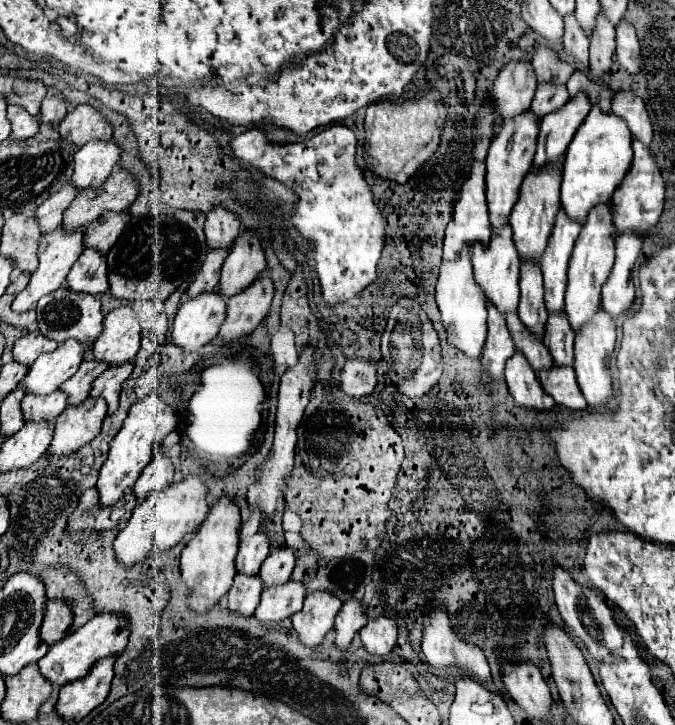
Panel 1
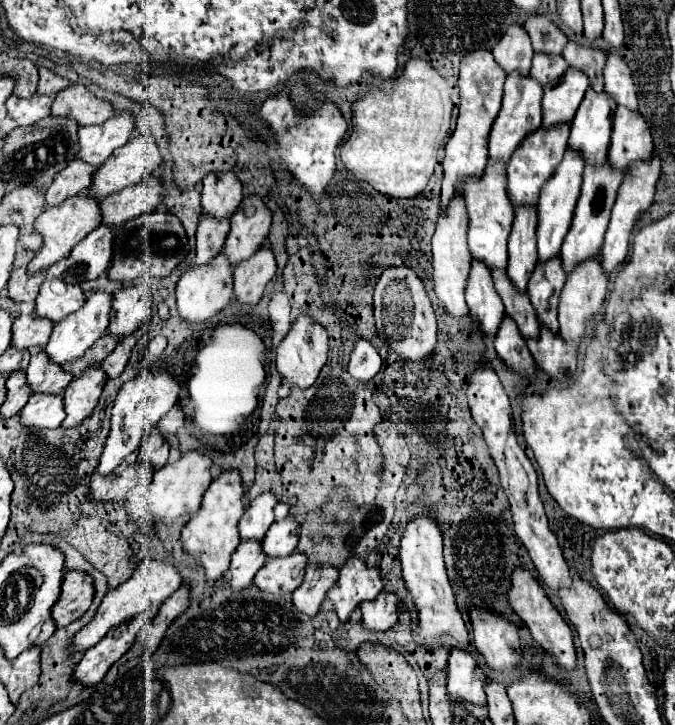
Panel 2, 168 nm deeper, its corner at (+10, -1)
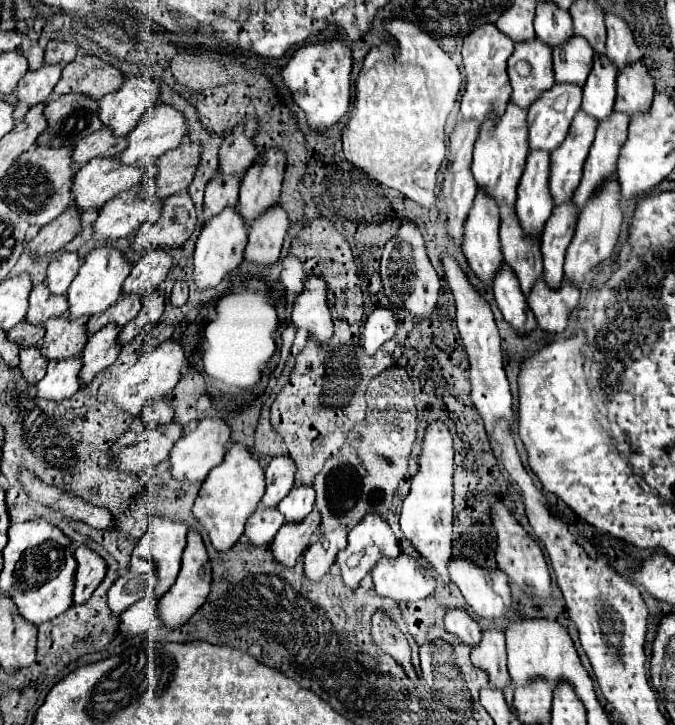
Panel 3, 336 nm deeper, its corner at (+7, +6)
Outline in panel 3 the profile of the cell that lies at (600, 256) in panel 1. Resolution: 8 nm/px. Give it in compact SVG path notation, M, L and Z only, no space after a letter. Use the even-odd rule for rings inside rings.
M615 110L611 112L611 118L607 118L607 122L599 122L595 140L591 144L591 150L583 168L579 190L575 190L575 198L573 198L573 202L579 208L587 204L595 188L599 188L605 178L617 172L619 150L627 140L627 126L629 126L627 114L619 114Z

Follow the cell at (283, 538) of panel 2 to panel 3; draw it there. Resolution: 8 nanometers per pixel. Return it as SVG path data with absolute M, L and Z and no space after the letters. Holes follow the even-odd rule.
M293 486L287 498L279 502L279 510L285 514L287 522L299 522L313 510L313 502L315 502L313 486Z

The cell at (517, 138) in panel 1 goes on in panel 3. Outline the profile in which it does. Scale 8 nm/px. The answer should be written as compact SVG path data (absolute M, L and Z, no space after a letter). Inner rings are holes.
M531 38L531 42L517 42L509 58L509 78L513 86L511 102L521 108L529 108L541 92L555 84L551 48L543 46L539 38Z

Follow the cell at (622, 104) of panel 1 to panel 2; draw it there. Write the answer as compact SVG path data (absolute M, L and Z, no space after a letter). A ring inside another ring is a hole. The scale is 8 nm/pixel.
M608 55L604 67L604 89L616 101L616 105L624 105L630 111L638 111L634 81L626 61L618 55Z

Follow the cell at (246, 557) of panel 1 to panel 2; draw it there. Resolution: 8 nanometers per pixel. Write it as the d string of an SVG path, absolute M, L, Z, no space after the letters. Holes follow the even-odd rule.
M264 493L250 503L250 507L246 509L244 517L238 523L238 531L240 531L242 541L262 541L264 539L264 533L274 523L272 507L276 503L278 503L276 497L270 493Z

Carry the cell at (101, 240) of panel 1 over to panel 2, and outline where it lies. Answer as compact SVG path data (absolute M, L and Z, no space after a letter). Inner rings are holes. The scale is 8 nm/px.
M148 175L140 183L130 185L128 189L114 193L100 203L100 215L102 215L100 225L120 227L122 223L142 213L150 213L160 205L160 197L162 197L160 179L156 175Z

